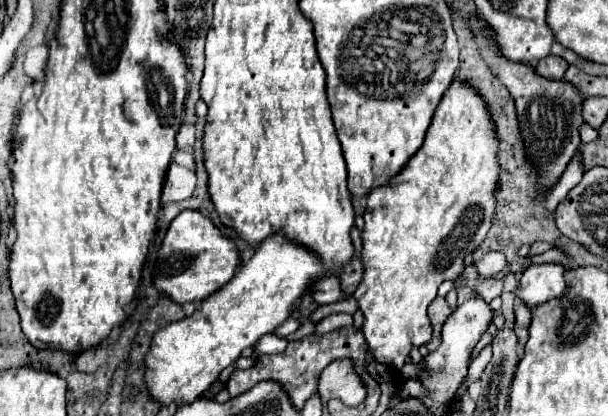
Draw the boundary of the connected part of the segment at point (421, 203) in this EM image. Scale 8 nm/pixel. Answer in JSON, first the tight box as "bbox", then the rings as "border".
{"bbox":[354,79,500,369],"border":[[[454,79],[436,107],[422,149],[408,161],[400,175],[368,195],[364,213],[366,225],[362,233],[364,277],[354,291],[354,297],[364,313],[362,333],[376,361],[402,369],[410,349],[428,343],[432,325],[426,309],[436,297],[440,283],[446,279],[456,281],[464,275],[464,257],[486,239],[486,233],[492,227],[492,217],[496,213],[496,183],[500,173],[498,151],[500,137],[488,103],[470,83]]]}

